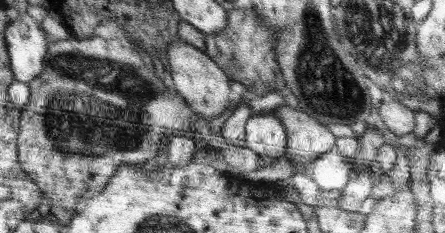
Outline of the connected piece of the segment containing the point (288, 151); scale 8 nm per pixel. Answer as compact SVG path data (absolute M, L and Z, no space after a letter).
M283 105L273 109L286 129L285 157L296 170L304 171L308 163L334 147L335 135L316 119L301 110Z

